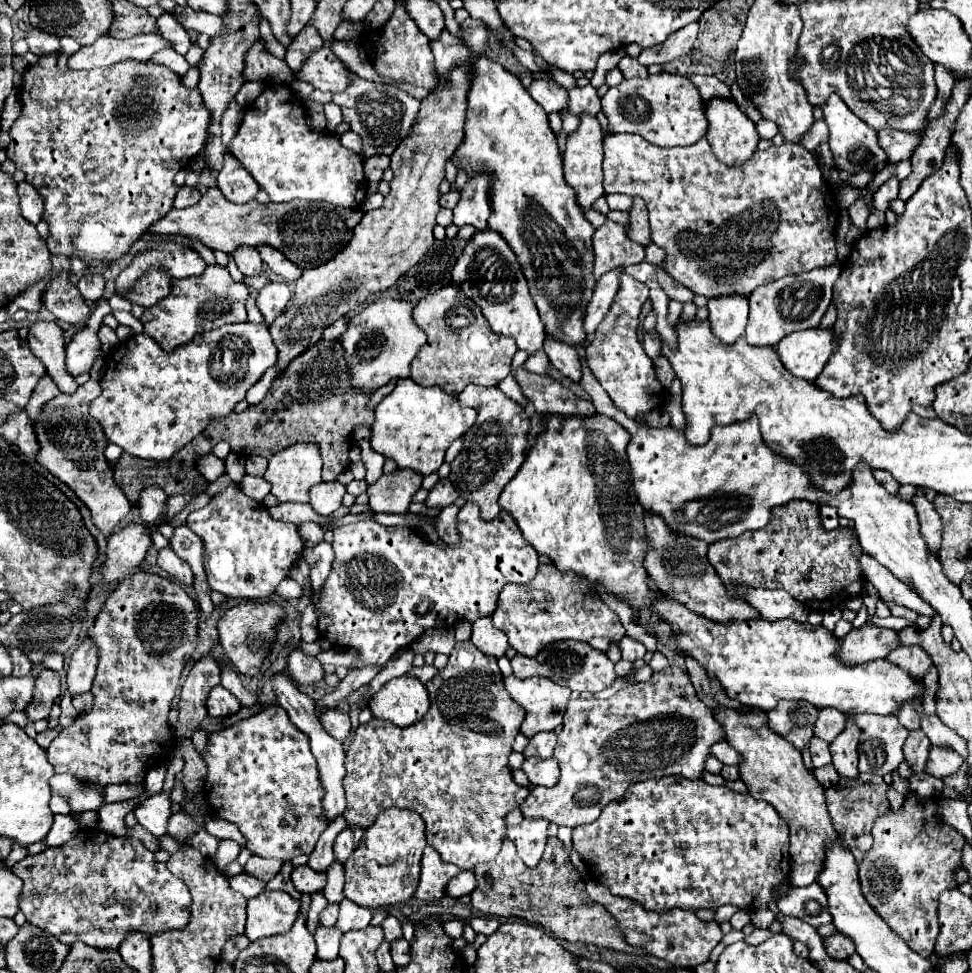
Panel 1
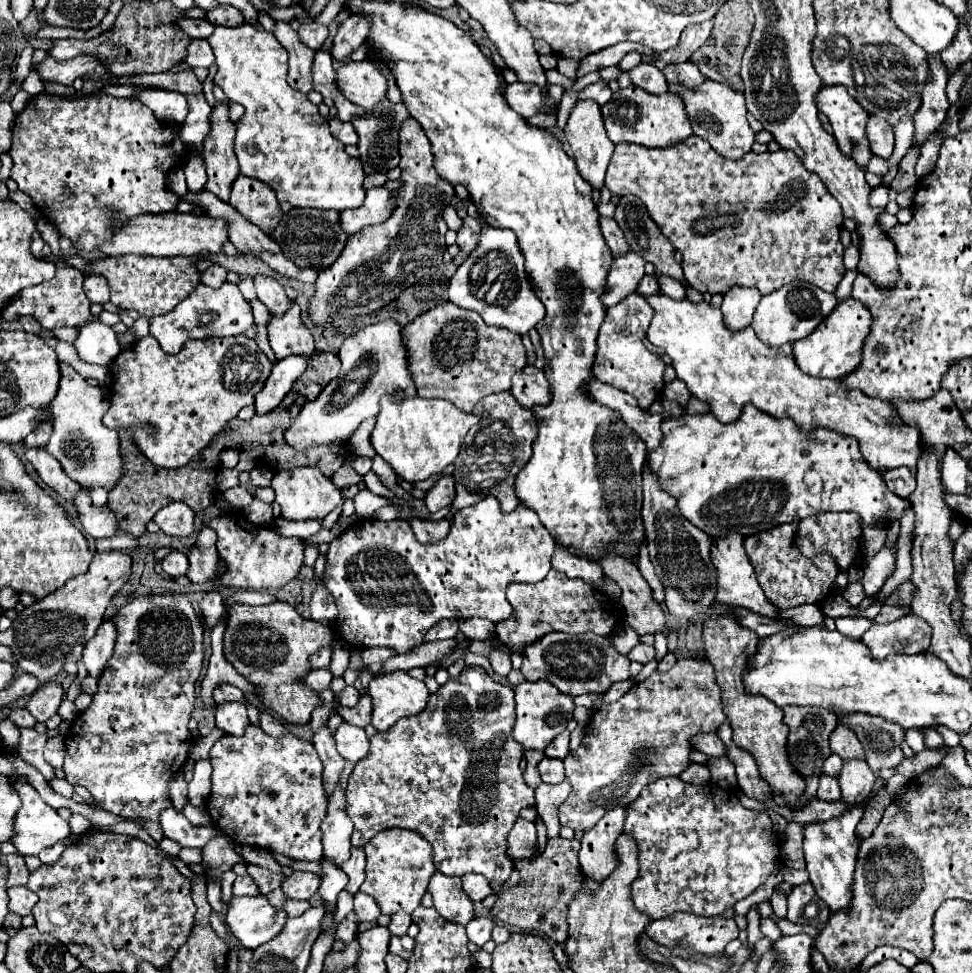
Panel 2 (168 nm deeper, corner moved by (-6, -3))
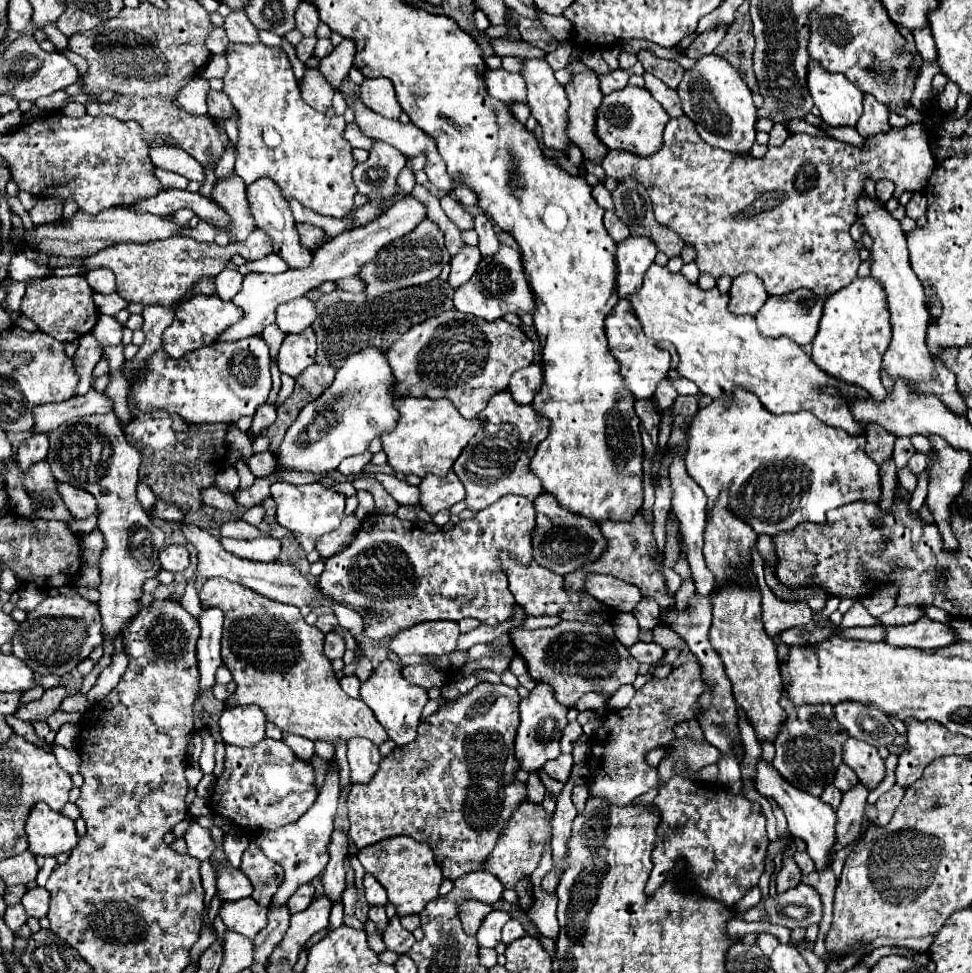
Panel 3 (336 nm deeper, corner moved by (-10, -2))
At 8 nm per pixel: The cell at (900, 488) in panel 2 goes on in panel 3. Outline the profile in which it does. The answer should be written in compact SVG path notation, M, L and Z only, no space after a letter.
M915 452L913 456L911 456L911 460L909 460L909 470L913 472L913 474L921 474L925 468L927 468L927 456L925 454L921 454L921 452Z

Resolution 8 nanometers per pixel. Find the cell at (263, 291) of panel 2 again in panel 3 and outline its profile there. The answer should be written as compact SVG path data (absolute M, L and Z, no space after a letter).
M299 296L299 298L293 298L291 302L285 302L283 306L279 306L277 326L285 334L297 334L297 332L303 332L305 328L309 328L313 324L315 316L317 316L315 304L307 296Z

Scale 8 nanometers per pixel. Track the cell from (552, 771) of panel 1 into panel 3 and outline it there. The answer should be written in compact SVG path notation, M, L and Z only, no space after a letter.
M561 754L559 758L547 762L547 766L543 766L543 772L549 774L551 778L555 778L555 780L567 782L567 778L569 778L569 774L571 774L571 766L573 766L571 754Z

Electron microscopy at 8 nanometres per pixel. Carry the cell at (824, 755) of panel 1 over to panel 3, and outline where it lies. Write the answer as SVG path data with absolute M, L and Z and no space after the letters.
M841 764L841 766L837 768L837 772L835 772L833 784L835 784L841 792L847 792L855 782L857 782L857 774L855 774L847 764Z

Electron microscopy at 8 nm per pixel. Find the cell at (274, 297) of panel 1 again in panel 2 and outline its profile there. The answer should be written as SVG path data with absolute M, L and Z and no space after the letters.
M291 303L291 311L287 311L283 319L269 319L269 343L277 359L285 359L289 355L313 355L313 335L303 325L297 303Z

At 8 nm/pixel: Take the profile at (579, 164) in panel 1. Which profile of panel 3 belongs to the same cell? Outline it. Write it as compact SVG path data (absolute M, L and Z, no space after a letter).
M577 74L567 86L565 86L567 98L569 98L569 124L567 124L567 136L573 144L577 144L583 152L583 162L595 162L601 164L601 160L607 156L607 146L599 142L599 136L595 134L595 122L597 122L597 108L601 106L603 94L599 90L599 78L597 74Z

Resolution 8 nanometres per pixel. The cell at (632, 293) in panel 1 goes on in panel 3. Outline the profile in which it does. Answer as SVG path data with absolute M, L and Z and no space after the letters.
M621 298L617 306L611 310L611 314L605 318L605 334L609 340L609 350L619 362L623 382L627 390L635 396L635 400L651 400L655 394L657 384L667 378L671 356L667 350L659 350L653 340L649 340L643 334L643 328L639 326L639 320L635 318L635 312L631 310L631 302Z

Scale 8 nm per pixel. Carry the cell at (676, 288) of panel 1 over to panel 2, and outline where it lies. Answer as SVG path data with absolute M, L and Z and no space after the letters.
M625 195L625 197L621 197L619 203L617 203L617 207L615 207L615 215L613 215L613 217L615 217L617 225L623 229L625 239L627 239L627 243L629 243L629 247L631 247L633 251L637 251L639 255L643 255L645 261L651 261L651 263L655 265L657 273L669 275L669 277L681 281L683 285L687 285L687 281L683 279L683 269L681 269L681 265L675 261L675 247L673 247L671 241L667 241L667 237L659 231L659 227L655 225L655 221L647 215L647 209L643 207L643 201L641 201L641 199L637 199L635 195Z

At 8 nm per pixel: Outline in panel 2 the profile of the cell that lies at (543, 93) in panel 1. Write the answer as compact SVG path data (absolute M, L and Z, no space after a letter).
M519 81L509 83L503 89L503 99L513 111L517 111L525 119L539 113L535 111L535 107L539 107L539 91L535 91L535 87L523 87L523 83Z

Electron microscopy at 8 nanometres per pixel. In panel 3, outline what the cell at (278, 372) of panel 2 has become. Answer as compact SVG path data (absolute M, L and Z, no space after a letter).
M265 402L265 406L259 406L259 410L253 416L253 426L249 430L249 438L253 440L263 428L271 426L275 422L275 418L277 418L277 406L275 406L275 402Z

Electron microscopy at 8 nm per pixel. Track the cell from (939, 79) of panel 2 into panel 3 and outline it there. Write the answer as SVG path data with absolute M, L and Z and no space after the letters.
M929 28L915 30L913 38L915 38L915 46L917 46L917 52L923 58L923 62L937 62L937 46L935 46L931 30Z

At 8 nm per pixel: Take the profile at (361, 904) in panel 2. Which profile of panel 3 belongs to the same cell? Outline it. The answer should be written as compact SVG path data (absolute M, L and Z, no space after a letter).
M367 874L365 876L365 882L363 882L363 890L365 890L365 898L369 902L369 906L387 906L387 894L385 894L385 888L371 876Z

